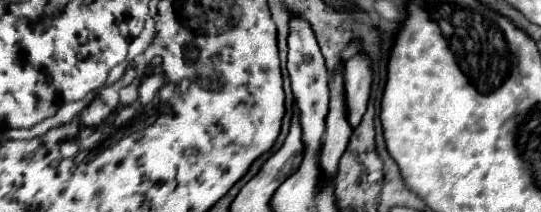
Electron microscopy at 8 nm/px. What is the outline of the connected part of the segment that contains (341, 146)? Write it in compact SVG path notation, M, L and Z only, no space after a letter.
M339 63L339 67L331 73L331 79L329 79L331 101L329 101L329 113L327 113L327 131L323 137L323 149L321 149L321 159L319 159L319 165L327 179L335 177L339 157L343 155L349 143L349 137L353 133L347 121L347 103L345 103L343 83L345 83L343 63Z

